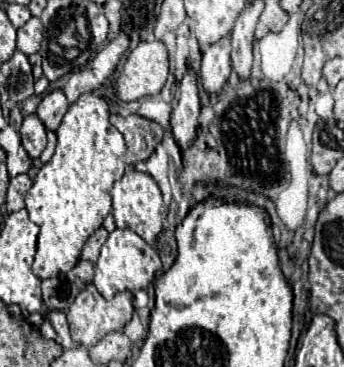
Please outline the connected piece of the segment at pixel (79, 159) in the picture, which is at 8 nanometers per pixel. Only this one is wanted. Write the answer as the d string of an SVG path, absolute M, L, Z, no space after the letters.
M94 93L80 95L56 131L58 143L52 159L40 167L34 185L24 197L30 221L40 227L38 251L32 263L32 271L38 279L50 279L70 271L80 261L80 251L88 237L102 225L112 209L110 191L126 167L126 145L108 117L108 103L102 97Z

